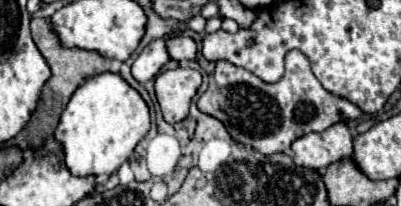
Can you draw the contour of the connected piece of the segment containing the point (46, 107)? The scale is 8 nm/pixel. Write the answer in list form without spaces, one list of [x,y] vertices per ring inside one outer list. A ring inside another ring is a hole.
[[[31,19],[31,33],[33,33],[33,41],[37,43],[41,55],[47,59],[49,67],[51,67],[51,77],[43,87],[41,93],[41,101],[37,103],[35,113],[31,115],[29,123],[23,129],[23,143],[31,149],[37,149],[43,145],[43,141],[47,137],[53,135],[53,129],[61,117],[61,111],[65,109],[69,97],[73,95],[73,91],[85,81],[85,77],[95,75],[95,73],[103,73],[111,69],[111,59],[95,53],[95,51],[85,51],[85,49],[63,49],[63,45],[59,45],[59,35],[55,33],[53,25],[49,19]]]

